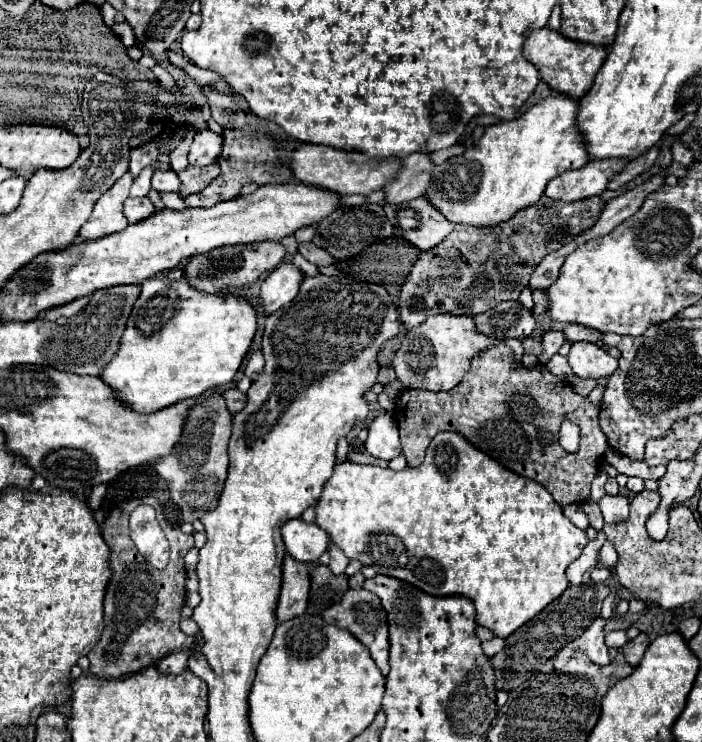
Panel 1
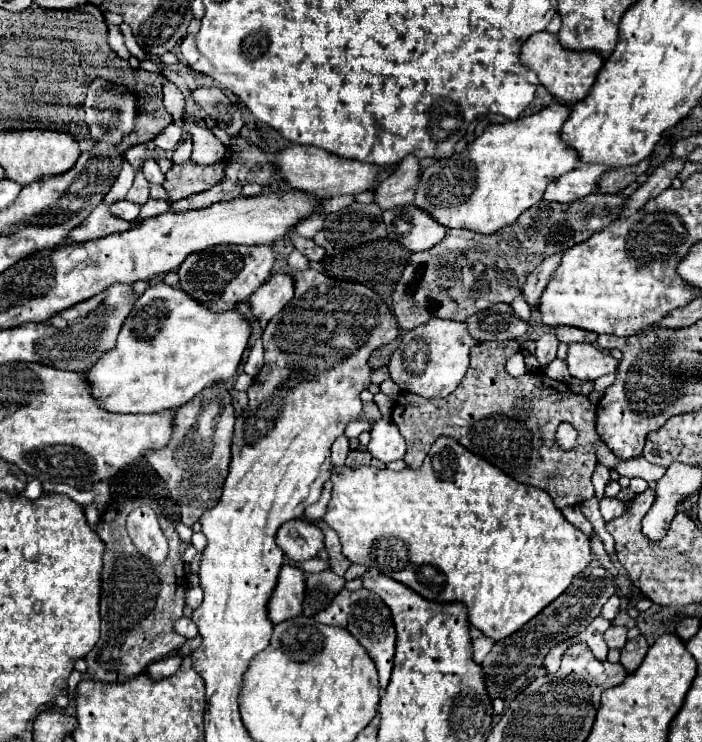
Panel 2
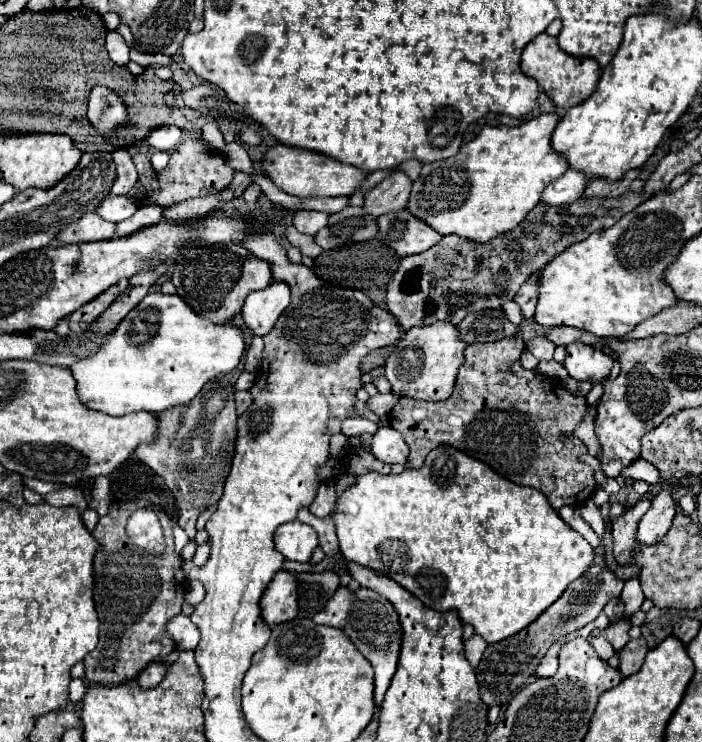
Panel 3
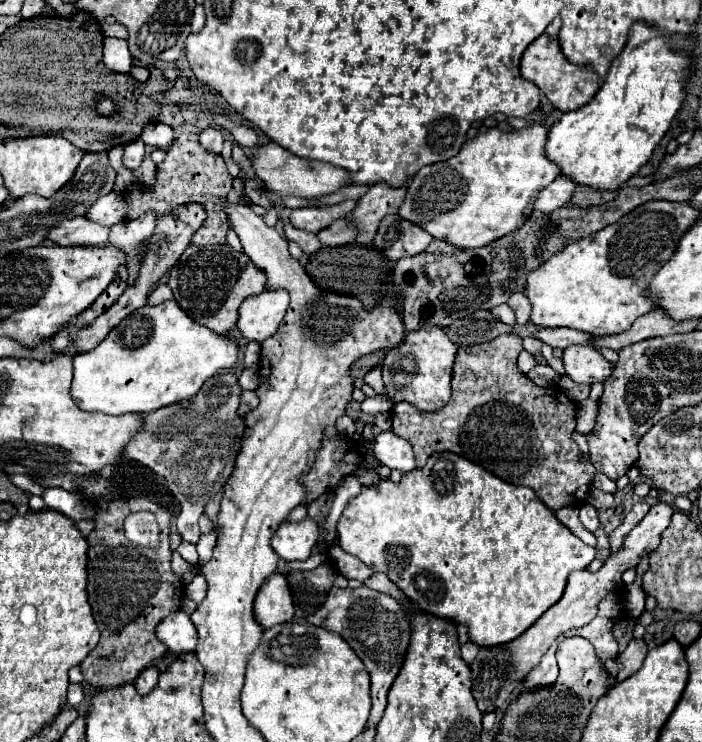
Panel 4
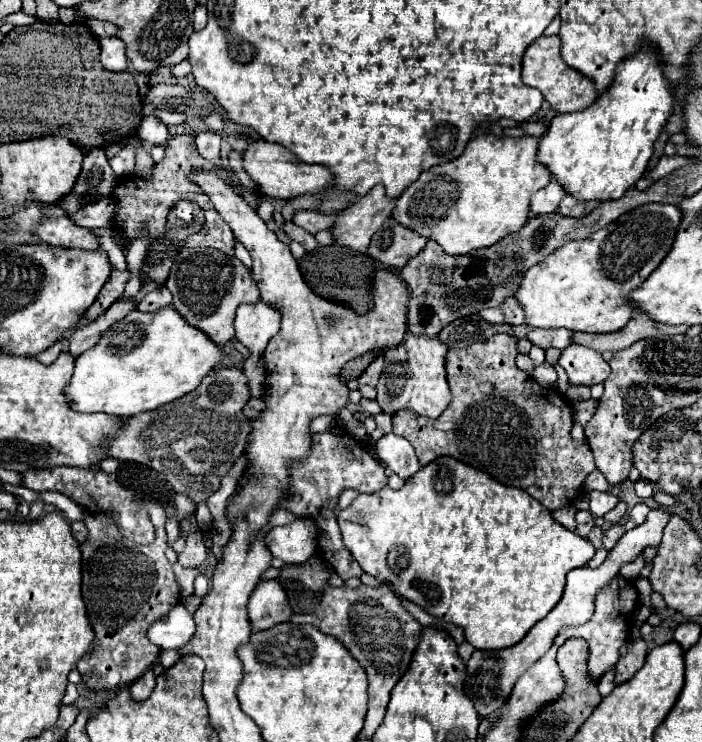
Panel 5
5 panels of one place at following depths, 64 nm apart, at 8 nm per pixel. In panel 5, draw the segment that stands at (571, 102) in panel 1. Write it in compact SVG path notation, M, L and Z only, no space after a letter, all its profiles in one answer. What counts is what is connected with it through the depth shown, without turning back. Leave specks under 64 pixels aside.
M494 134L476 136L466 144L464 152L458 158L424 170L420 178L402 192L392 216L406 228L412 228L414 232L430 240L436 240L448 254L468 254L472 250L492 246L506 234L516 232L528 222L532 194L552 180L550 170L536 158L538 144L540 138L528 134L520 138L496 138Z

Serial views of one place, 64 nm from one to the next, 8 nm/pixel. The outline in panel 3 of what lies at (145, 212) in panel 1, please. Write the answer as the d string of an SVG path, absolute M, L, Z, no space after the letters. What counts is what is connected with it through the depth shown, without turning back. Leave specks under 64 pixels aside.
M108 196L104 198L104 202L100 202L96 212L106 220L122 222L136 212L136 202L126 196Z

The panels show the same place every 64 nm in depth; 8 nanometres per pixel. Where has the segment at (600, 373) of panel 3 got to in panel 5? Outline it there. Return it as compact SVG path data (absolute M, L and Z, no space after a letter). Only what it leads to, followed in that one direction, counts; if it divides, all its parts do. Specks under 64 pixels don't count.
M570 344L562 350L560 366L566 370L572 384L598 384L610 376L610 364L592 348Z

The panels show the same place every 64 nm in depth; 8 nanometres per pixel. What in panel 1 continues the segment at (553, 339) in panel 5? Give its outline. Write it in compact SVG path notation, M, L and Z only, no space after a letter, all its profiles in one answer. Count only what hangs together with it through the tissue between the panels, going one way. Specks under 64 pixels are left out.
M566 324L564 334L570 338L570 342L594 342L594 344L602 342L602 332L580 324Z

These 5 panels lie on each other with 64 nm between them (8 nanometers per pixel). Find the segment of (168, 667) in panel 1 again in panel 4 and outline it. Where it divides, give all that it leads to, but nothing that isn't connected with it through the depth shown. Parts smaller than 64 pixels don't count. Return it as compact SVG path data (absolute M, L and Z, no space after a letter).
M148 666L144 672L140 672L140 676L136 678L134 686L140 694L148 694L156 684L158 684L158 676L160 676L160 670L156 666Z

